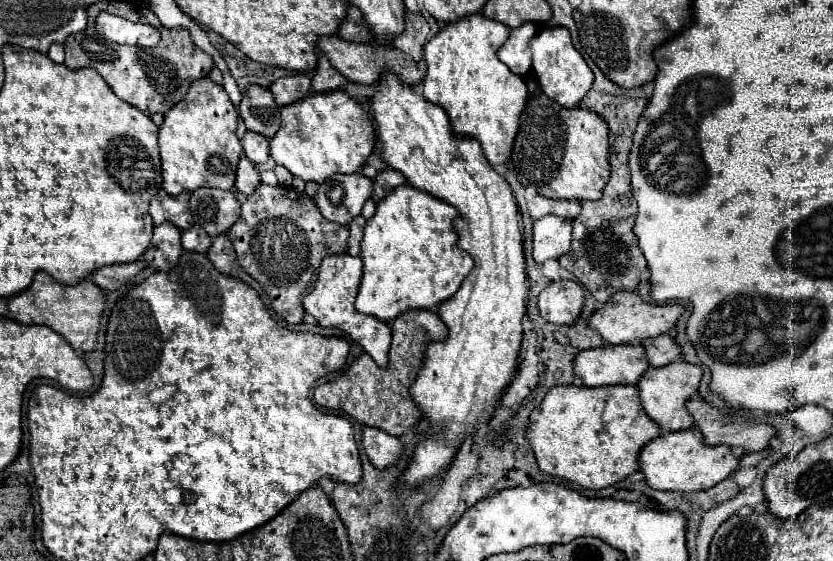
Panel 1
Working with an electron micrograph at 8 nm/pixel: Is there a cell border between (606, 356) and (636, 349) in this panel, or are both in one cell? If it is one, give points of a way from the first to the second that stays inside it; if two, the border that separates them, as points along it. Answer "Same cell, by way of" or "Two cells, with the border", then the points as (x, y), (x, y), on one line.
Same cell, by way of (621, 353)

